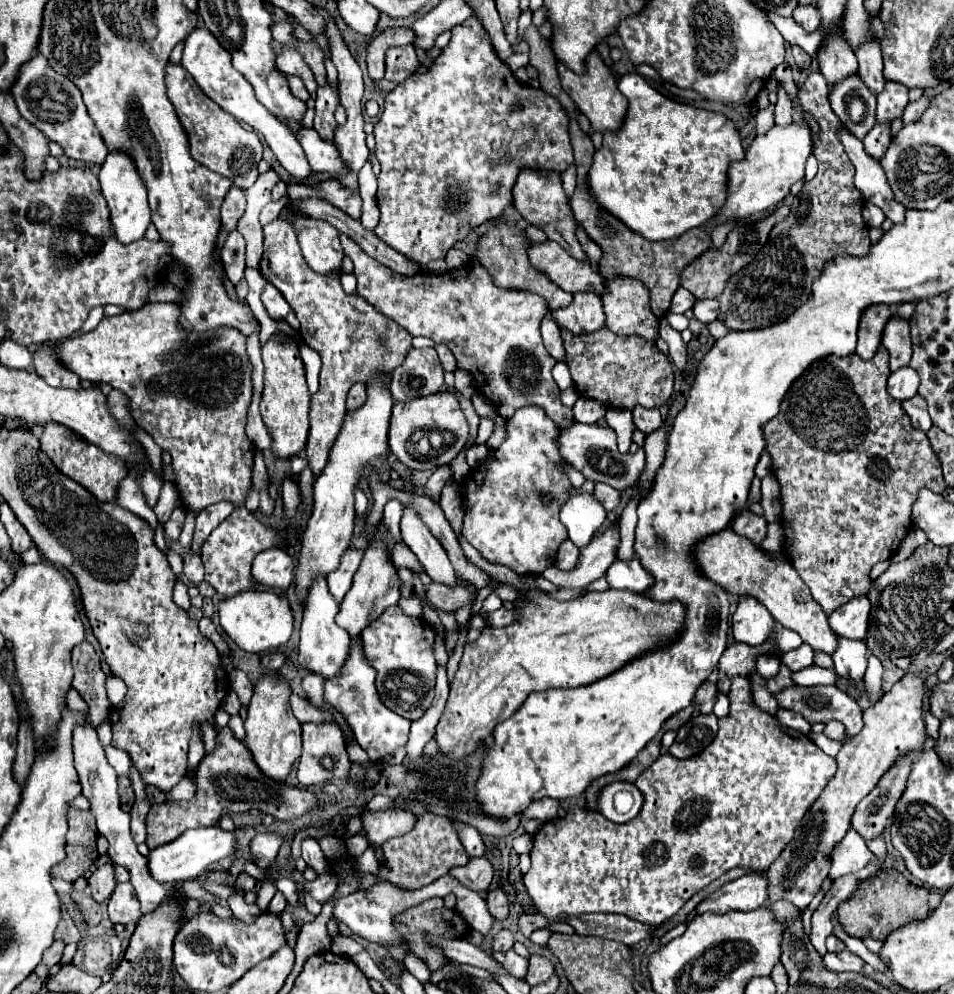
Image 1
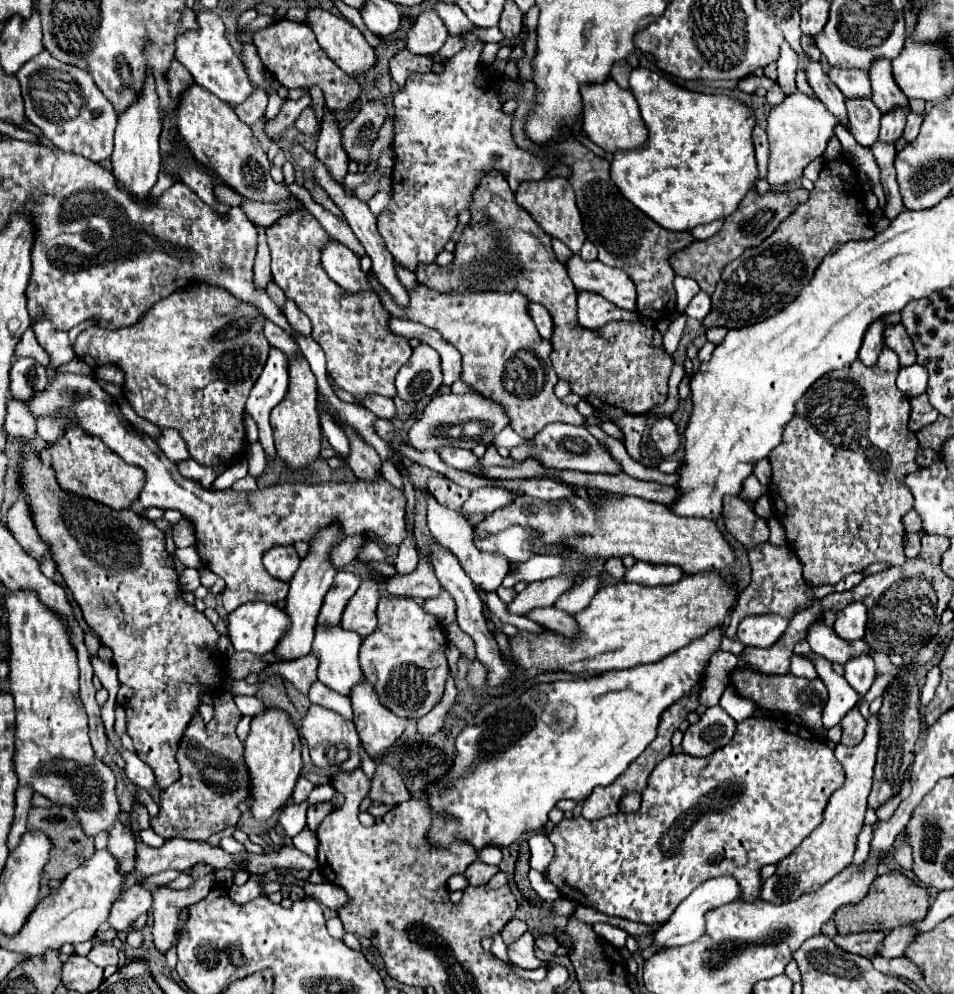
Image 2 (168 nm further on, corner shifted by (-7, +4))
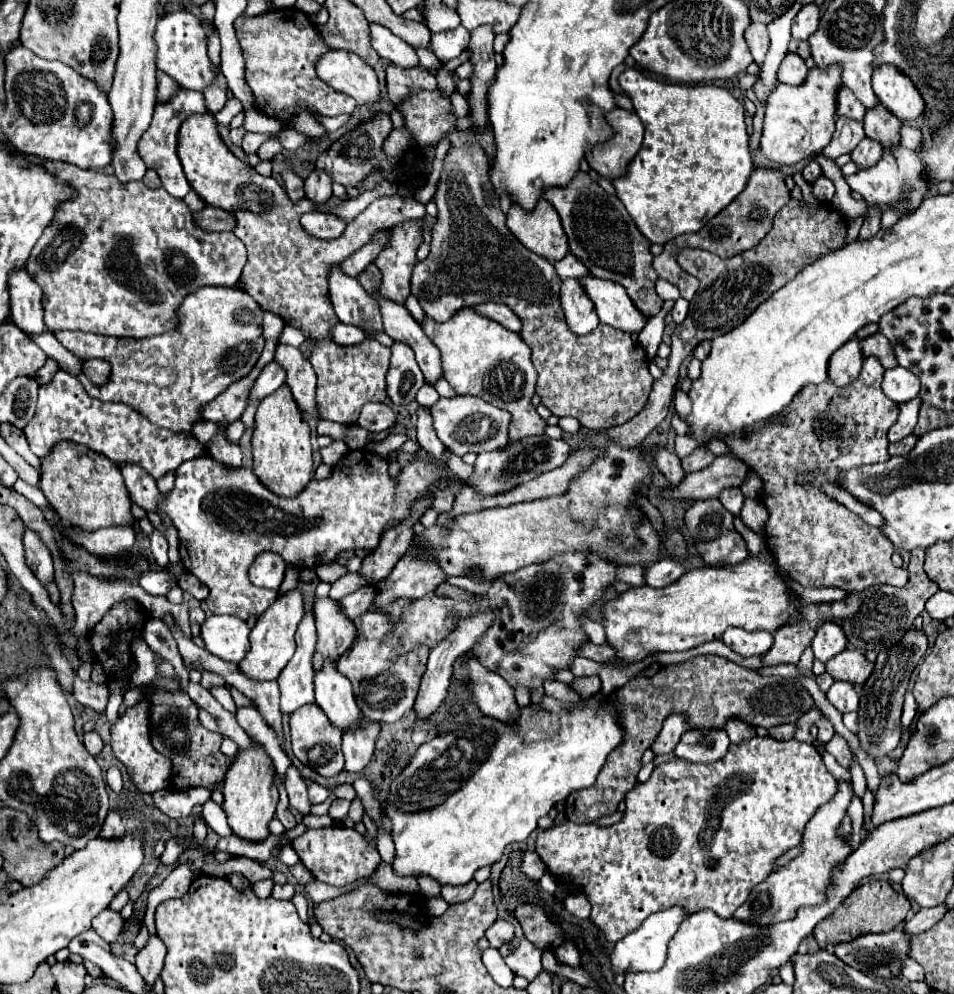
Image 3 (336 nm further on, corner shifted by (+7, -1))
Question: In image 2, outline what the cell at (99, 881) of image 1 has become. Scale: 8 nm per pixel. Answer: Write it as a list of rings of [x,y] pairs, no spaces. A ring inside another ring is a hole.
[[[114,822],[114,826],[108,832],[108,850],[112,856],[120,862],[120,870],[132,872],[136,864],[136,838],[130,826],[124,826],[124,822]]]

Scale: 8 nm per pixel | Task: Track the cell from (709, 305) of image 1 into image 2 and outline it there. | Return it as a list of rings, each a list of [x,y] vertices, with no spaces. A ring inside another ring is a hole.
[[[698,292],[690,300],[690,304],[684,308],[684,314],[690,318],[696,318],[696,320],[704,320],[708,312],[710,312],[710,296],[706,292]]]

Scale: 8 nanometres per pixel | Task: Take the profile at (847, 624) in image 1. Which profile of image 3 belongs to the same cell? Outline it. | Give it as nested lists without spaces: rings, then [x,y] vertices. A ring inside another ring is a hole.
[[[826,621],[814,635],[812,641],[812,649],[814,649],[814,657],[822,663],[826,663],[826,659],[832,659],[834,655],[838,655],[840,651],[846,649],[846,635],[842,631],[842,627],[834,621]]]

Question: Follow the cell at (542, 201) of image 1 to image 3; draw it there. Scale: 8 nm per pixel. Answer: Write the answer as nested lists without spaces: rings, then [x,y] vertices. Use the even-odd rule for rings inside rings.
[[[542,197],[530,211],[512,203],[506,223],[524,247],[540,257],[546,257],[550,263],[556,263],[568,253],[568,237],[562,229],[560,215]]]

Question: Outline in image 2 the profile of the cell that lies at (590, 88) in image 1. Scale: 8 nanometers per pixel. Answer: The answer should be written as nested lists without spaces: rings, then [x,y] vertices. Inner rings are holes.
[[[608,80],[604,84],[582,86],[582,98],[584,98],[582,130],[596,146],[604,148],[610,154],[616,154],[616,152],[636,150],[648,140],[648,128],[644,126],[644,120],[638,110],[638,102],[630,90],[624,90],[614,80]]]

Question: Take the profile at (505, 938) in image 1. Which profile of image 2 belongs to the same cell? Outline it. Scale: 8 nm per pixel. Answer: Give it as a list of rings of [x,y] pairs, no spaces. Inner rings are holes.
[[[512,918],[512,920],[502,928],[500,936],[502,936],[504,944],[506,944],[506,946],[510,946],[510,944],[512,944],[514,940],[518,940],[526,930],[528,930],[526,922],[522,922],[522,920],[518,920],[518,918]]]

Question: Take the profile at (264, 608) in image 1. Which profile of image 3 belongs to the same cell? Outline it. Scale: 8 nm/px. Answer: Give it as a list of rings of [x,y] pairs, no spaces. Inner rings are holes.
[[[212,615],[202,623],[200,635],[206,643],[206,651],[212,655],[240,663],[250,651],[250,627],[236,615]]]

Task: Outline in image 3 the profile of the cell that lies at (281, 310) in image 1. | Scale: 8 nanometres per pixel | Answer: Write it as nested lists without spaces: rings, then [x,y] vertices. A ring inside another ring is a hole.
[[[286,325],[284,331],[282,331],[282,335],[280,335],[280,341],[282,341],[282,343],[294,345],[294,347],[300,347],[300,345],[304,343],[304,339],[306,339],[306,337],[304,337],[296,327],[290,327],[290,325]]]

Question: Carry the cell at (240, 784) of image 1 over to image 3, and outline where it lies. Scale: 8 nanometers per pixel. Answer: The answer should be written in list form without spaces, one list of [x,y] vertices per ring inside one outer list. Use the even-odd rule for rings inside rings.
[[[152,691],[148,699],[152,703],[152,745],[172,761],[172,789],[190,791],[194,787],[206,787],[214,791],[228,771],[228,757],[220,751],[224,737],[202,727],[198,721],[198,705],[190,701],[184,691]]]

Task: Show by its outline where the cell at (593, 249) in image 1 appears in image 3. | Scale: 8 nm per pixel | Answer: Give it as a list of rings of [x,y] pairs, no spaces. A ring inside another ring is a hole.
[[[568,253],[564,259],[556,261],[554,267],[556,267],[556,271],[558,271],[558,275],[560,275],[562,279],[564,279],[564,277],[580,279],[582,275],[588,275],[588,271],[586,271],[586,267],[582,265],[582,261],[580,261],[576,255],[572,255],[572,253]]]

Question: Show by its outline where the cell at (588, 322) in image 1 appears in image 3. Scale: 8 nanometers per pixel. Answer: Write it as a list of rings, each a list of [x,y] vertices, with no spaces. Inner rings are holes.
[[[562,279],[560,301],[562,301],[566,323],[572,333],[588,335],[598,327],[600,321],[594,311],[594,305],[588,299],[588,295],[582,291],[582,287],[578,287],[576,279]]]

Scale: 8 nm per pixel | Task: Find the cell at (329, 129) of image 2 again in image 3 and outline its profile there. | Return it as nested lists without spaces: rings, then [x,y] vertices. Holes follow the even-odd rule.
[[[312,169],[312,173],[304,181],[304,189],[306,189],[306,197],[316,205],[326,203],[332,197],[332,179],[330,175],[326,175],[326,171]]]

